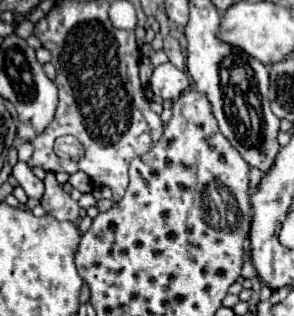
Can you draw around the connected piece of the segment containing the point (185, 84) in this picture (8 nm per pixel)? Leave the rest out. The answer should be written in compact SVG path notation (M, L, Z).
M165 62L153 70L149 88L163 100L177 100L189 88L189 76L185 70L179 70L171 62Z

